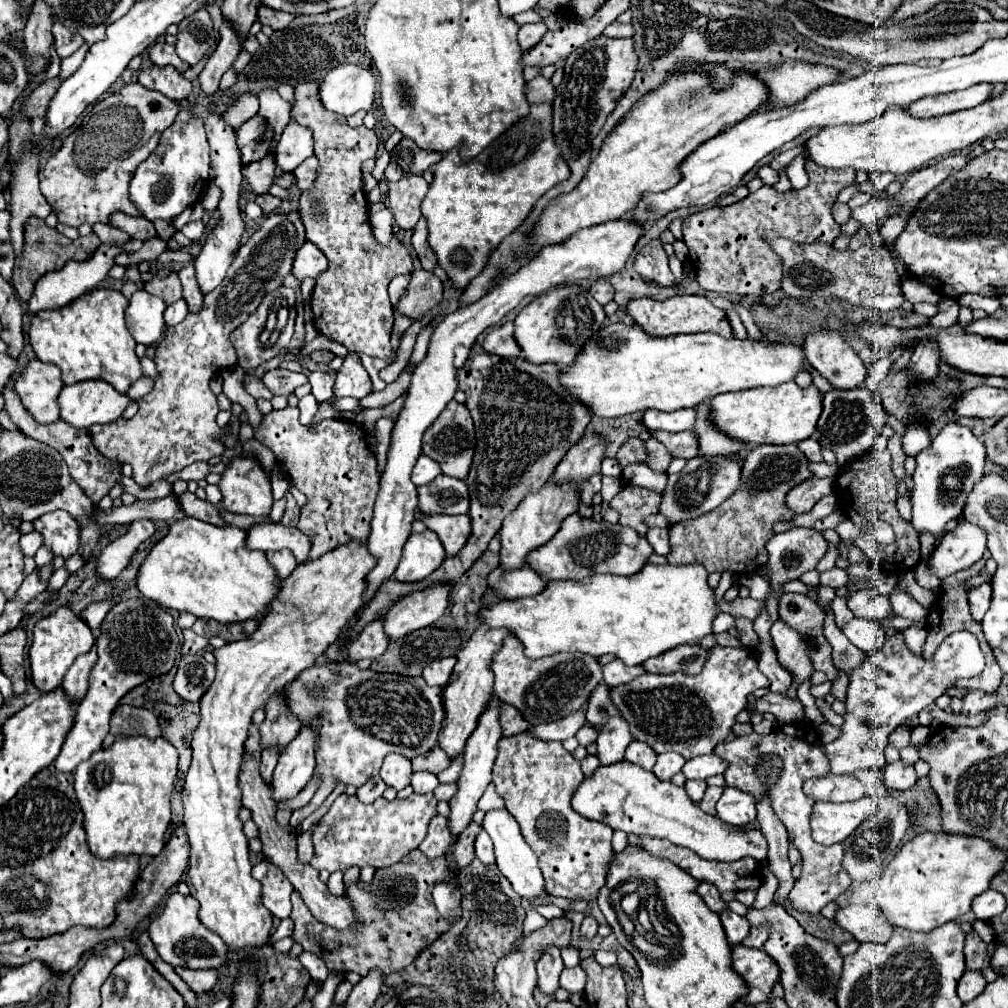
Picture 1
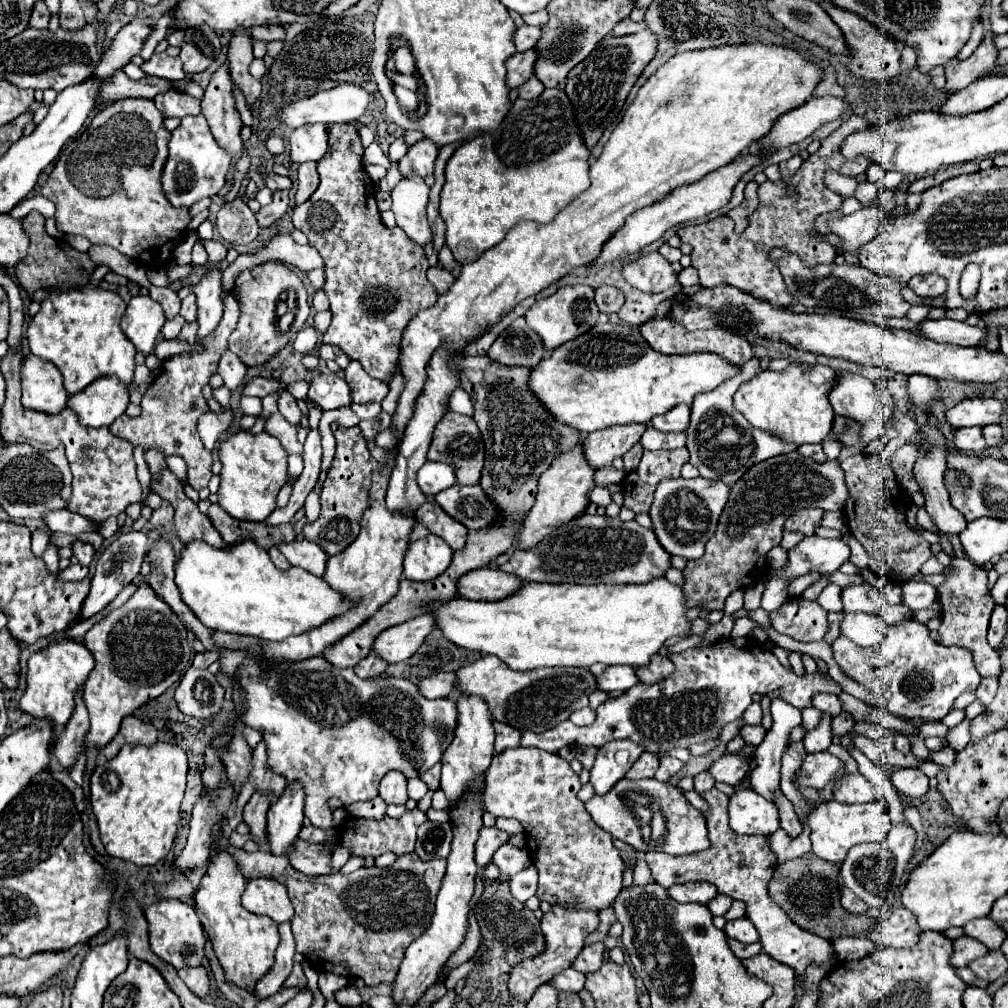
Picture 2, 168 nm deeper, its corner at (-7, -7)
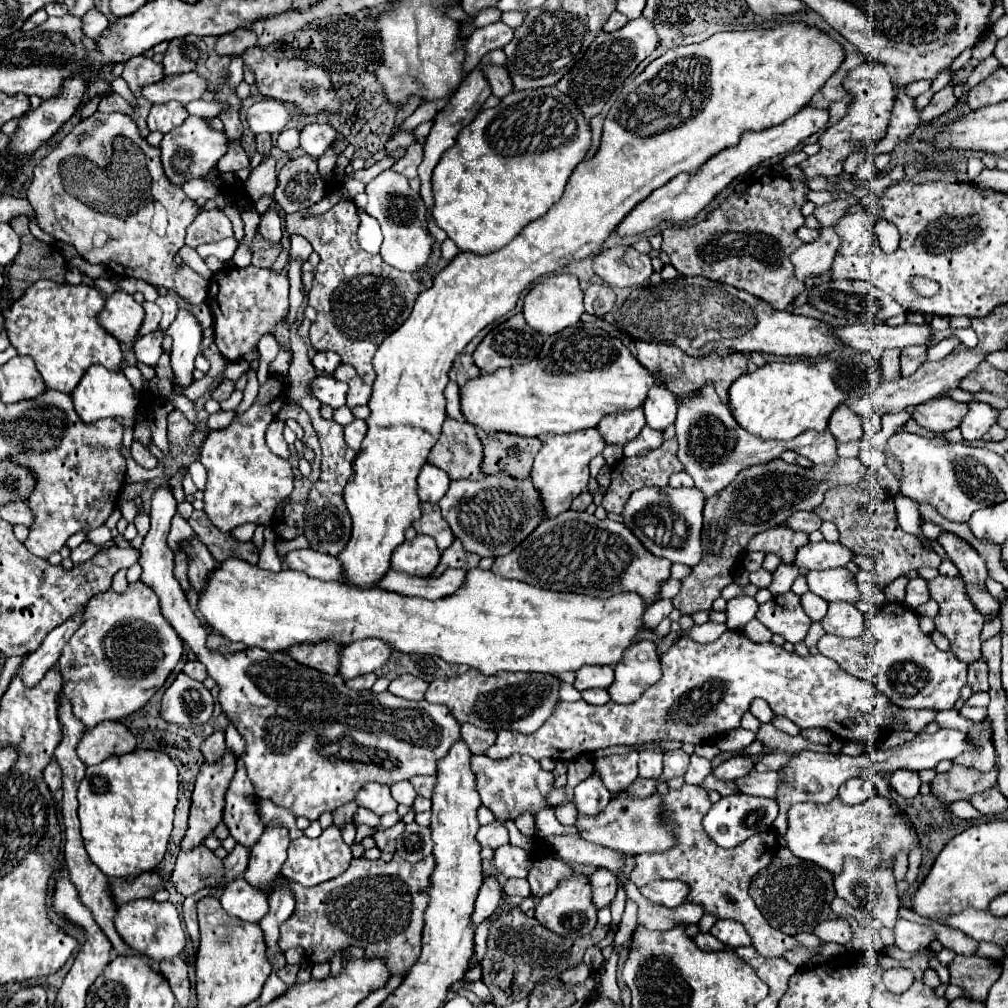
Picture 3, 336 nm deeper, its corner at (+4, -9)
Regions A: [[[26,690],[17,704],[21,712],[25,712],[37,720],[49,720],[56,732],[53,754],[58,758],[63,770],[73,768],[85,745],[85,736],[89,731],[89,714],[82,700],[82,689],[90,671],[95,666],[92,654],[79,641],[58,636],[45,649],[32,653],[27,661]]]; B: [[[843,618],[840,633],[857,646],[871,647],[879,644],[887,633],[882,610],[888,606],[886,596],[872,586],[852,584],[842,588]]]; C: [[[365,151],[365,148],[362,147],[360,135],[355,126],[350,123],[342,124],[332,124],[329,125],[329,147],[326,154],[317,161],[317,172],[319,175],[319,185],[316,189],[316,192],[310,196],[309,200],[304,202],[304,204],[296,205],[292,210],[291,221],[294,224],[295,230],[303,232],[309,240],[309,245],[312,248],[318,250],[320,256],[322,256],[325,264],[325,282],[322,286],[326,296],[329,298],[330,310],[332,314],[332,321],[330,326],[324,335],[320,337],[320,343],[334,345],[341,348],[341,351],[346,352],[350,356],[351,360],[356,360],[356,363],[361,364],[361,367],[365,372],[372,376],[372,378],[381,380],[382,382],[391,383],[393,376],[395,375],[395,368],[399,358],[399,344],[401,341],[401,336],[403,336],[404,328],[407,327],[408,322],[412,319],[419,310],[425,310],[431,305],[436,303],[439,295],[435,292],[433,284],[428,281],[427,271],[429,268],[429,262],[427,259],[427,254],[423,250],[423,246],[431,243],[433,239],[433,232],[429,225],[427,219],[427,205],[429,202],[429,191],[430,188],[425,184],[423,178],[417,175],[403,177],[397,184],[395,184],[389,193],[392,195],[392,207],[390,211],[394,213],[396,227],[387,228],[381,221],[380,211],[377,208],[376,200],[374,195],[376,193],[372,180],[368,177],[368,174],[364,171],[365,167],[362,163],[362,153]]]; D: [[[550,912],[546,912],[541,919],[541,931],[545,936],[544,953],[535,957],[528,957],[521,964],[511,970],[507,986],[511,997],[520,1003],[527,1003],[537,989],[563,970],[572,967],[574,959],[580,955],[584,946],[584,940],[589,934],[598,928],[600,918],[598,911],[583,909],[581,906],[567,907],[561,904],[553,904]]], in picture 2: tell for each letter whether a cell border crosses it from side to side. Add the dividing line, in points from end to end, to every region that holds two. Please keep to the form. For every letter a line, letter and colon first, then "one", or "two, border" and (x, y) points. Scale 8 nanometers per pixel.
A: two, border (80, 689), (74, 694), (74, 707), (69, 719), (56, 732)
B: two, border (843, 612), (865, 611), (870, 614), (880, 615)
C: two, border (396, 227), (409, 238), (422, 247)
D: one

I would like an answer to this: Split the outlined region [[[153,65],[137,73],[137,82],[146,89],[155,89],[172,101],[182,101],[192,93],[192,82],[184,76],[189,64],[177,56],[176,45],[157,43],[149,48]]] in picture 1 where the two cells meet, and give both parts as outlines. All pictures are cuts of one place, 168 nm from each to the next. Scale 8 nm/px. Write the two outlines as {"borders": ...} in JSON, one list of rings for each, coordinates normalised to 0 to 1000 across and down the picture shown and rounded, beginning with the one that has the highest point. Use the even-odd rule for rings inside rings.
{"borders":[[[[156,43],[150,48],[148,48],[148,58],[152,63],[157,64],[157,66],[163,66],[163,64],[170,64],[172,67],[176,68],[177,72],[183,73],[183,70],[188,68],[188,63],[180,60],[176,56],[175,45],[168,45],[164,43]]],[[[150,64],[136,72],[136,81],[145,88],[154,88],[171,100],[181,100],[190,92],[190,81],[170,64]]]]}

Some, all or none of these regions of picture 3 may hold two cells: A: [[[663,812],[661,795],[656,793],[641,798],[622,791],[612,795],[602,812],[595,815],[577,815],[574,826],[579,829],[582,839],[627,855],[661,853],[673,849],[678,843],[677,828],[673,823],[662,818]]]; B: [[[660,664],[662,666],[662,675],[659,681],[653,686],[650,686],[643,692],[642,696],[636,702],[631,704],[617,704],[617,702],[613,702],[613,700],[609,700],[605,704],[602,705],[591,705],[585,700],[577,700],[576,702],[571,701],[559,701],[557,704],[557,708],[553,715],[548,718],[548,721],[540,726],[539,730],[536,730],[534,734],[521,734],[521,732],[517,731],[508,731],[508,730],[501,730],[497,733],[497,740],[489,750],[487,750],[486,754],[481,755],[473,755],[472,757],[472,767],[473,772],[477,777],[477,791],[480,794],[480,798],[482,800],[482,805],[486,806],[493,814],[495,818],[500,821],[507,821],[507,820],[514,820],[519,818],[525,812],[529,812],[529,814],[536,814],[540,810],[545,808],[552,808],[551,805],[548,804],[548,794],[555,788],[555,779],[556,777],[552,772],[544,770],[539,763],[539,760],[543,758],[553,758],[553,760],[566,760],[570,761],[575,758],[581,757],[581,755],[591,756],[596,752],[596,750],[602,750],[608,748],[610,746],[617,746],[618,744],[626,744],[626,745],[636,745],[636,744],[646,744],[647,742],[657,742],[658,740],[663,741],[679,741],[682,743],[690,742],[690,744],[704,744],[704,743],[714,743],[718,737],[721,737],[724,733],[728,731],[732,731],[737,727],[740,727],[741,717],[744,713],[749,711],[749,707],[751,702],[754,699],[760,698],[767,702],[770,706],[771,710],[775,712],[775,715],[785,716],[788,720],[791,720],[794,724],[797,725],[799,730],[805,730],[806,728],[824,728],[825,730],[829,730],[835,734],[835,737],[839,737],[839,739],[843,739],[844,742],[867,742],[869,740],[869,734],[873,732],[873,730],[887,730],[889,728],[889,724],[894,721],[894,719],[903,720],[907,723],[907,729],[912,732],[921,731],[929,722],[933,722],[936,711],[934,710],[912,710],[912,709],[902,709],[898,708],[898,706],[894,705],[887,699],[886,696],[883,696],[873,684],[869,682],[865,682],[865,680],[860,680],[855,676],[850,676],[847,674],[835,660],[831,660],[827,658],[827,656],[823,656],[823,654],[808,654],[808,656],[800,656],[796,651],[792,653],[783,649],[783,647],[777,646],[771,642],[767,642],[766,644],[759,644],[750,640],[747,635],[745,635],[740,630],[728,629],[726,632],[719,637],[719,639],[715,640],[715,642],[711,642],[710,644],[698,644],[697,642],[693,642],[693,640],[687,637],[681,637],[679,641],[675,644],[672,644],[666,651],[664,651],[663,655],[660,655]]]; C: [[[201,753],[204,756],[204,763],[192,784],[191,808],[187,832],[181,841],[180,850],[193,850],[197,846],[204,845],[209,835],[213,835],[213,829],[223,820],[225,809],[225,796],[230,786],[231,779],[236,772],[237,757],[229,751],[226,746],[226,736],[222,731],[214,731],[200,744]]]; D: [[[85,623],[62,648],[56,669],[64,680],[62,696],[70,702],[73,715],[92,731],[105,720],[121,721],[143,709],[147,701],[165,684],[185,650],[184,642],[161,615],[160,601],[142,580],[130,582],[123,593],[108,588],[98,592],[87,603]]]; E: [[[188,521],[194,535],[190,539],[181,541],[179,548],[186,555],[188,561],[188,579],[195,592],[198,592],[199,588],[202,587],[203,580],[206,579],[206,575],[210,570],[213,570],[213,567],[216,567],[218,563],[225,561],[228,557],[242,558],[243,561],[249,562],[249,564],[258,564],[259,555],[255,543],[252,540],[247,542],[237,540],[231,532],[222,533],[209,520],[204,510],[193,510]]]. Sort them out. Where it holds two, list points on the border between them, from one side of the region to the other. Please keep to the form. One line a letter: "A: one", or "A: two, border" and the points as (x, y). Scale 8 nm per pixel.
A: one
B: two, border (485, 755), (499, 758), (517, 752), (528, 754), (538, 761)
C: two, border (228, 749), (219, 760), (212, 764), (204, 763)
D: one
E: two, border (194, 535), (208, 549), (217, 563)

